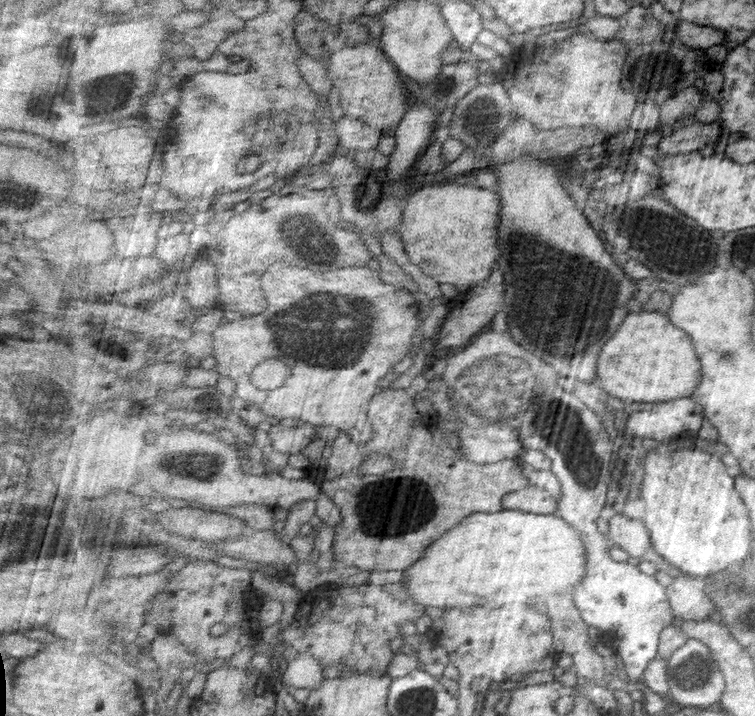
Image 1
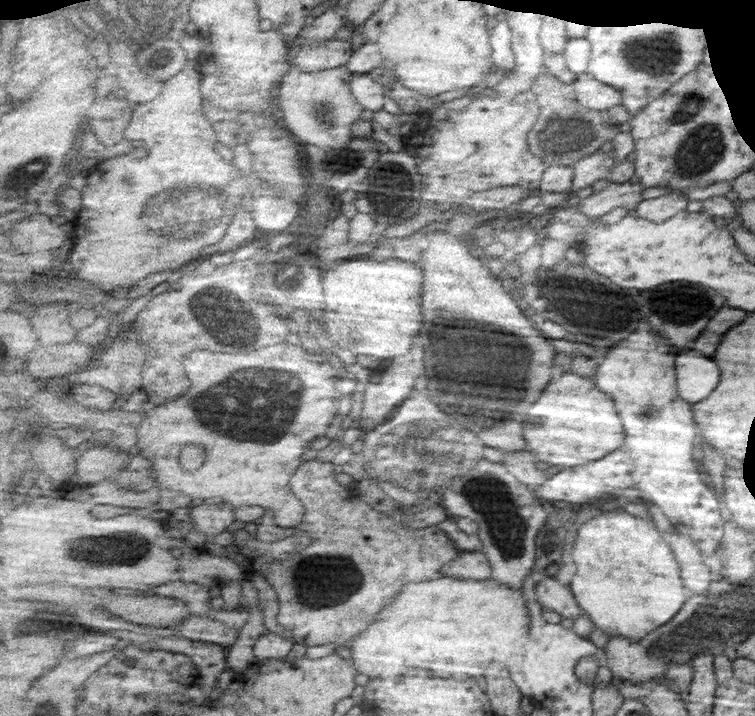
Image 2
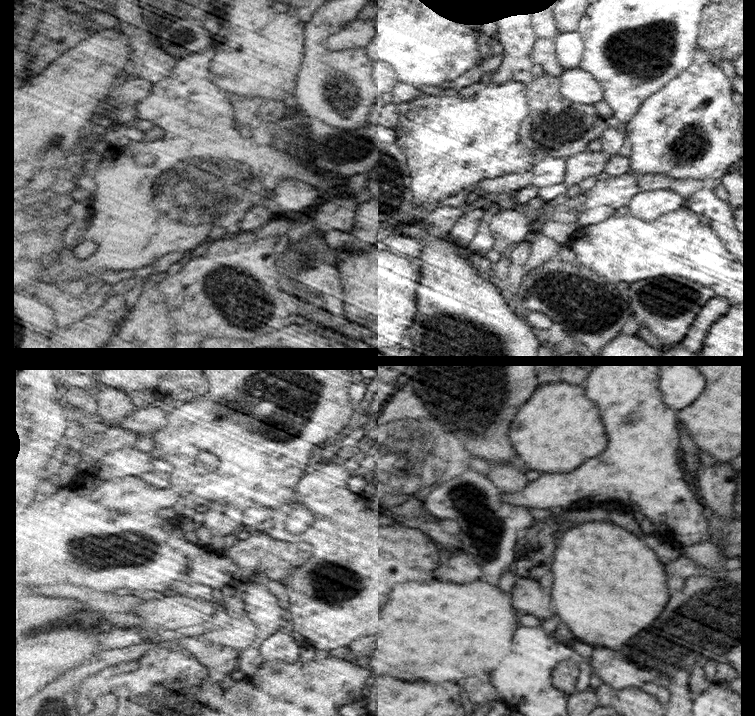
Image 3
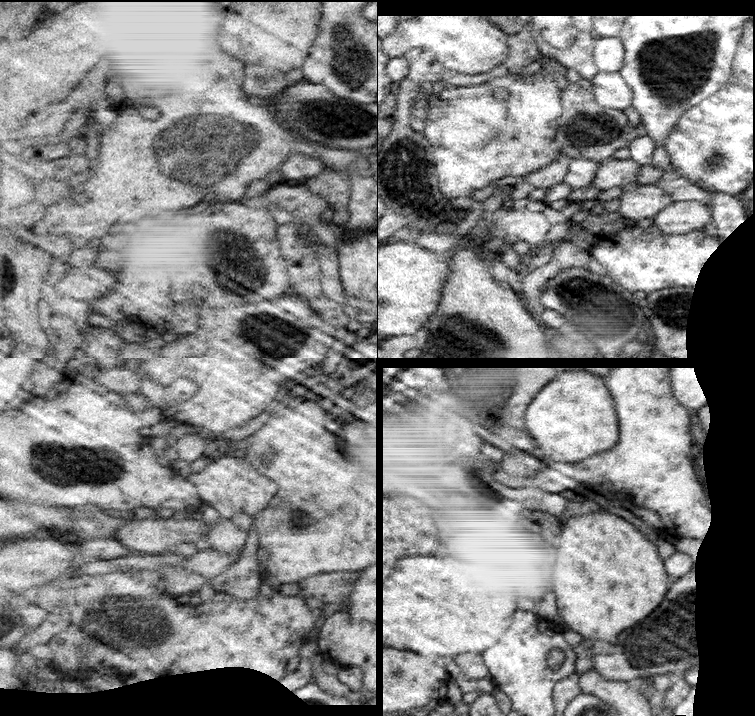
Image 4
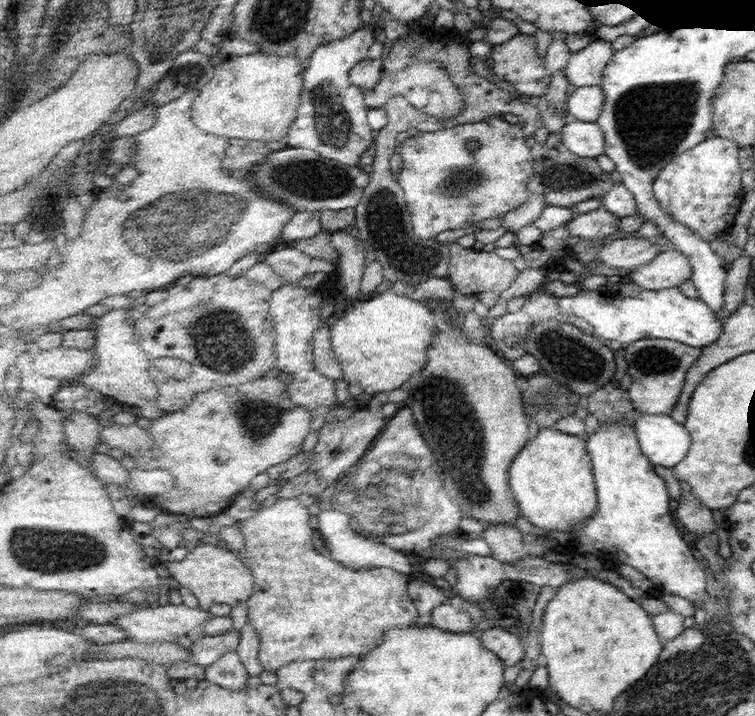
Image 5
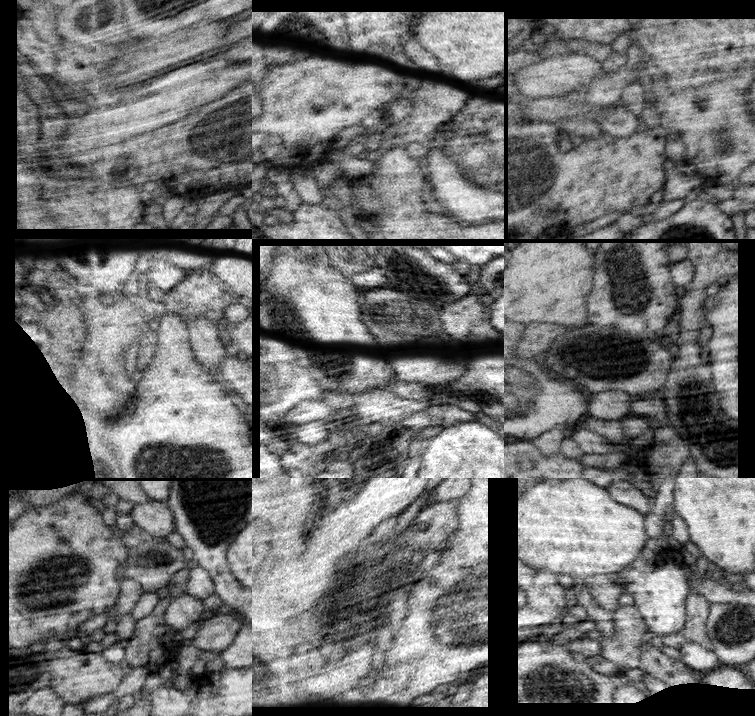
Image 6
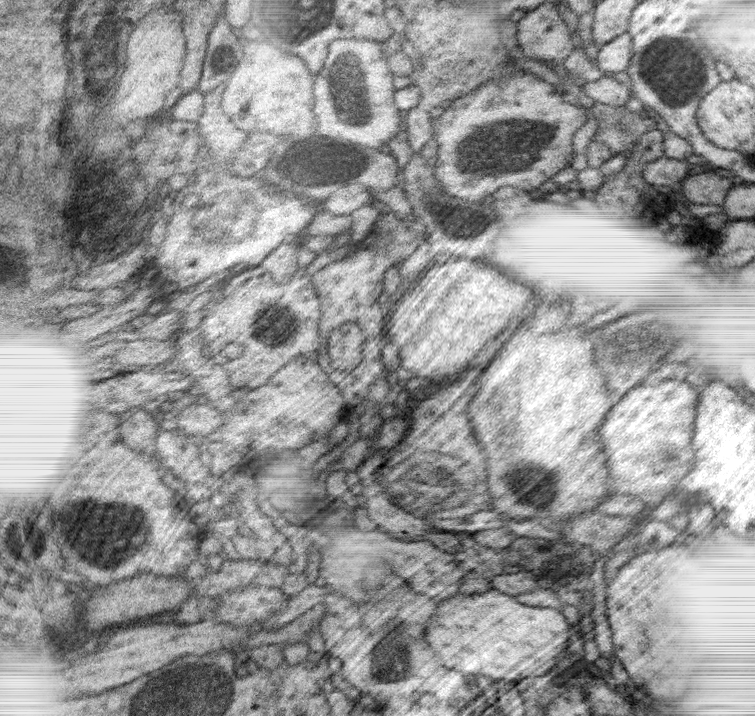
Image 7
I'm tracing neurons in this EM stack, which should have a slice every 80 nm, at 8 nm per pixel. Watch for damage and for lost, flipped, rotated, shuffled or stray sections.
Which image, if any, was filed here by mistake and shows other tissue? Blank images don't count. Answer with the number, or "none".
none

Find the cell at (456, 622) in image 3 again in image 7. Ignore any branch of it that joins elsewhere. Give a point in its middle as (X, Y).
(491, 634)

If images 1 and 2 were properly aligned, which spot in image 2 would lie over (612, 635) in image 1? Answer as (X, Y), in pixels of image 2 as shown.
(548, 698)

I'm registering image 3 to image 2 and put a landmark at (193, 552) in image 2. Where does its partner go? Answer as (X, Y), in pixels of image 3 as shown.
(204, 554)

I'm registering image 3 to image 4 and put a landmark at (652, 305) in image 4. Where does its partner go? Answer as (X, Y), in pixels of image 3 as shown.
(637, 295)

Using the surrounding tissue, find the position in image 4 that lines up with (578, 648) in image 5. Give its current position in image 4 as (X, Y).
(591, 582)

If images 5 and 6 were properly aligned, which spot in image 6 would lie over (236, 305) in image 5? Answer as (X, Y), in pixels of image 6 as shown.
(552, 471)

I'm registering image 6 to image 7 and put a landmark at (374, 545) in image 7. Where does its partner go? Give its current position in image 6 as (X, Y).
(444, 233)

